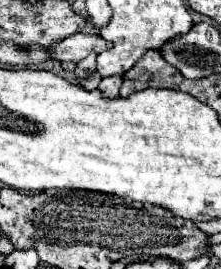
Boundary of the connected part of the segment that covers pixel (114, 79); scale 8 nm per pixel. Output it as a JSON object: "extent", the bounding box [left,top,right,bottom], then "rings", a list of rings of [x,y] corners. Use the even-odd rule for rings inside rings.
{"extent":[99,75,123,97],"rings":[[[111,75],[111,77],[101,79],[99,89],[101,89],[103,95],[107,95],[107,97],[117,97],[117,95],[119,95],[119,89],[121,89],[121,83],[123,83],[123,75]]]}

